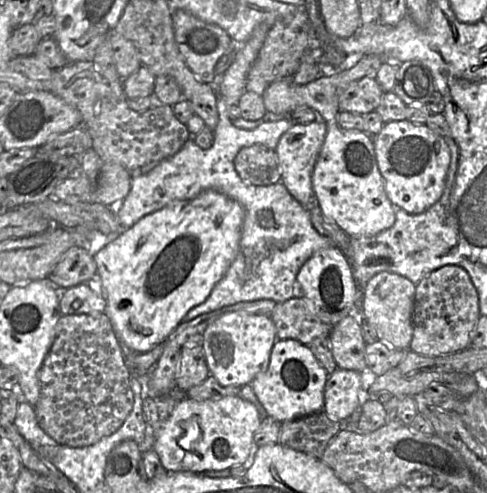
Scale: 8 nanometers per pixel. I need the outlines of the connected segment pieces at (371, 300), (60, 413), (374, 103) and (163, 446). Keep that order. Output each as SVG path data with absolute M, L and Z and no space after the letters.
M391 272L374 275L365 285L362 294L362 314L376 331L378 340L399 350L410 350L413 336L413 309L416 285L408 278Z
M62 315L55 326L55 338L38 374L39 399L34 406L39 426L59 445L84 447L116 432L133 407L130 371L111 323L103 315Z
M363 77L351 83L342 93L339 99L339 109L365 115L375 111L384 93L374 77Z
M237 395L205 401L196 401L185 396L177 401L169 417L161 422L161 427L154 433L152 448L158 454L162 466L169 472L199 474L227 470L246 461L254 448L254 434L261 422L261 414L255 405Z

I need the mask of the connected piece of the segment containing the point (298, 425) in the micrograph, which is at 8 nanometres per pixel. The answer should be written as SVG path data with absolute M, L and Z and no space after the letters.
M317 412L281 423L278 444L321 459L341 427L341 423L331 421L324 412Z

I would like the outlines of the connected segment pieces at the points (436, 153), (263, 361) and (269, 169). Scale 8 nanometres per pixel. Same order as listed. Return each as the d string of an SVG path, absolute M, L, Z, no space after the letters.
M409 120L391 121L372 136L376 161L391 203L410 214L420 214L435 204L443 194L451 152L445 139L426 124Z
M235 311L222 314L207 326L201 347L210 375L221 386L242 387L267 369L276 340L276 327L269 316Z
M262 144L241 148L234 167L240 178L252 185L268 186L280 181L276 152Z

